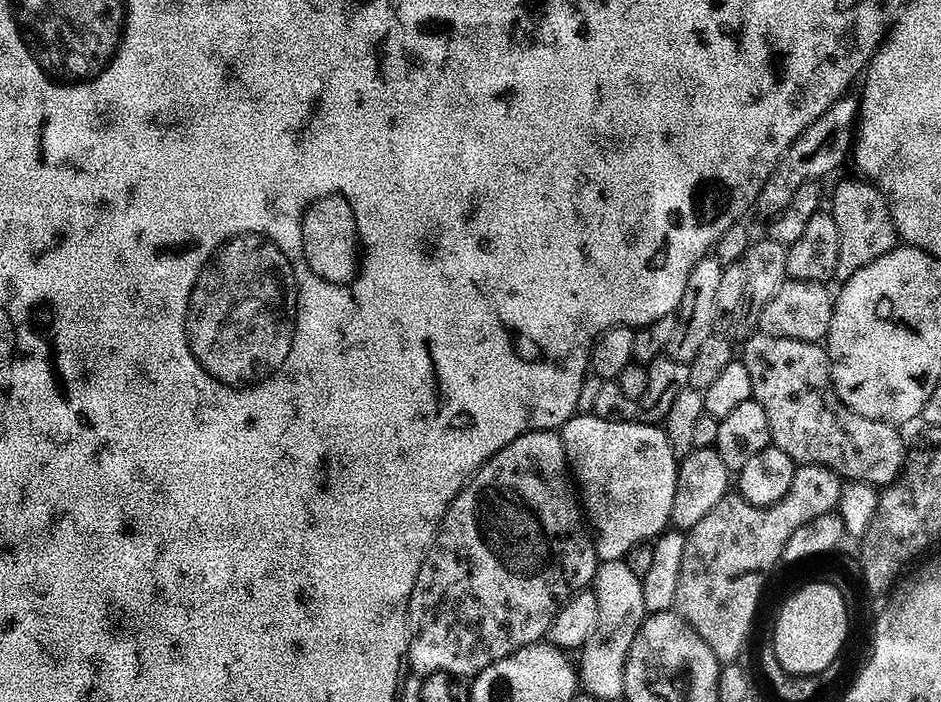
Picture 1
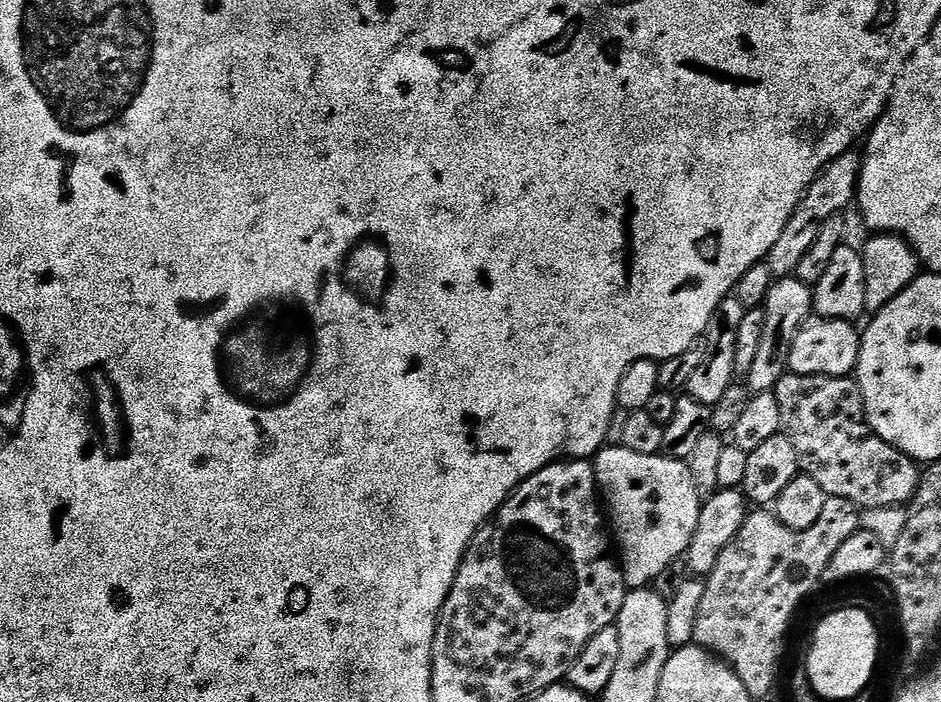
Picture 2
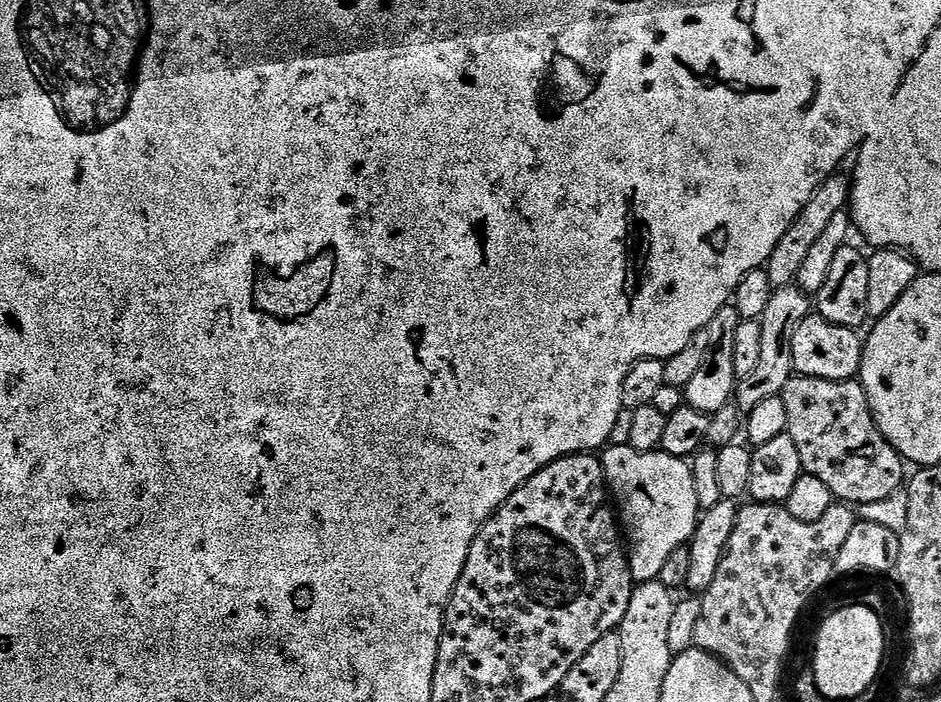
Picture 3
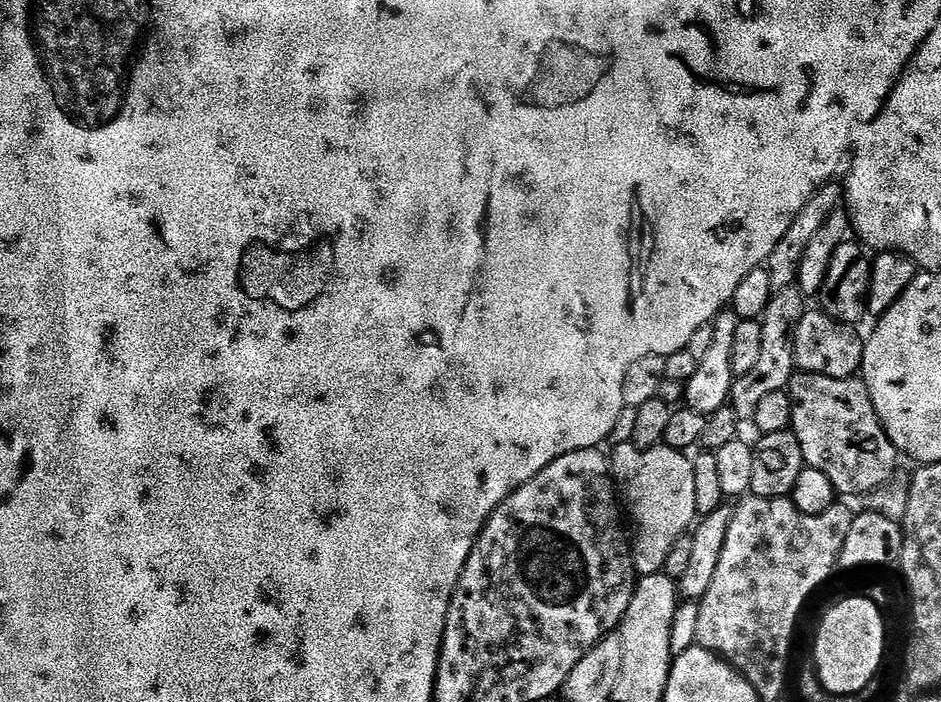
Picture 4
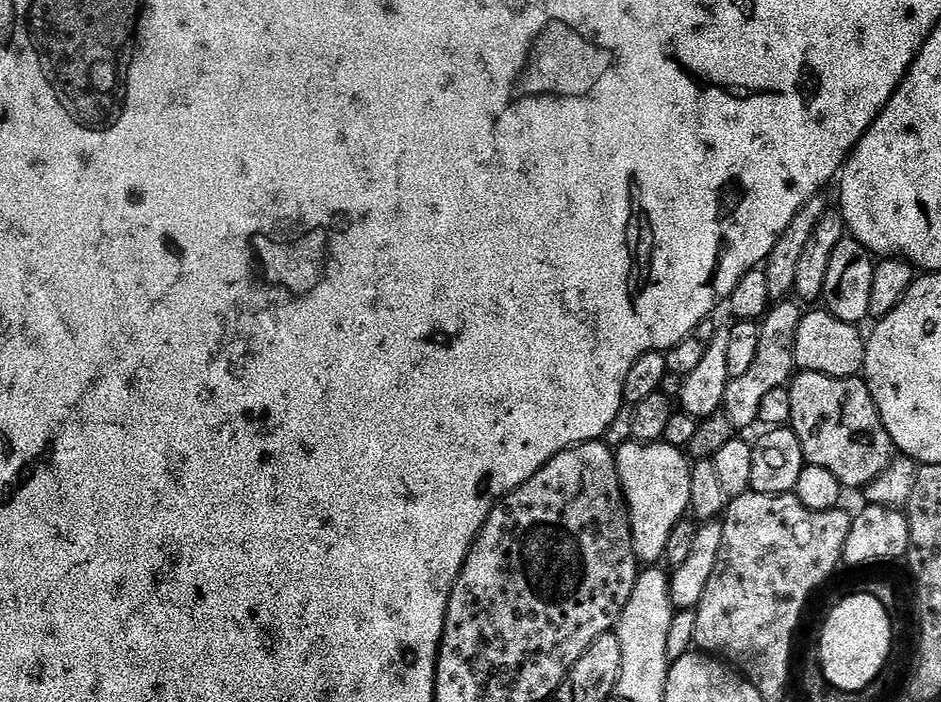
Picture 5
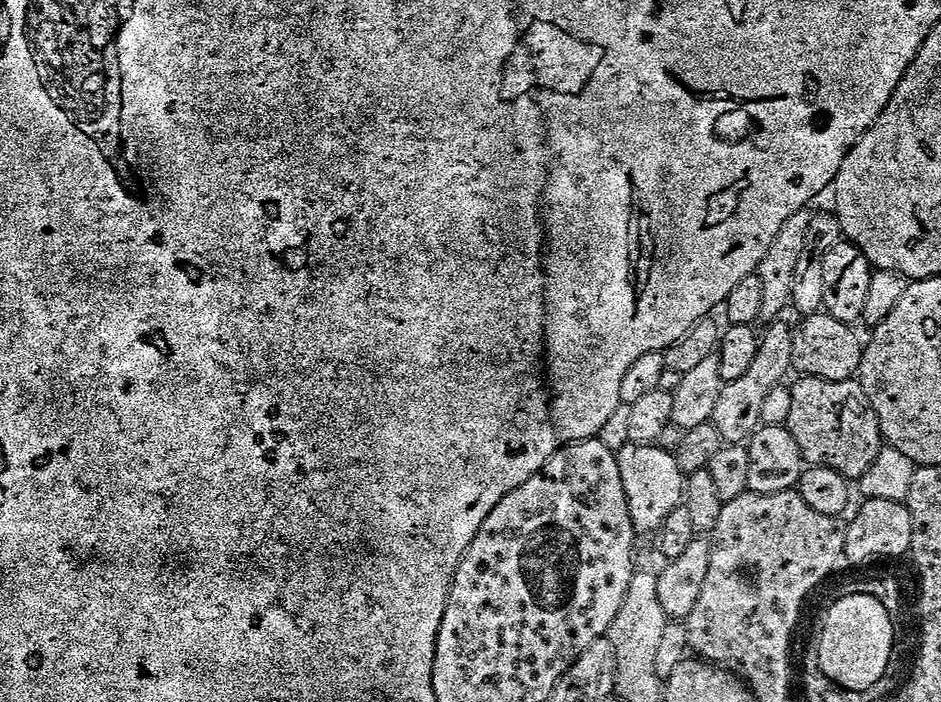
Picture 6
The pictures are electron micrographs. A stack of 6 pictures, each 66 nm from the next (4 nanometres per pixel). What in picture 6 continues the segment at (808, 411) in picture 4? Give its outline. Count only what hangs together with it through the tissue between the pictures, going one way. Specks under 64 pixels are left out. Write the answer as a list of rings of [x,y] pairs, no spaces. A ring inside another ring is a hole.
[[[813,376],[797,379],[797,384],[791,385],[792,406],[787,428],[794,434],[798,448],[802,450],[805,461],[814,468],[829,468],[838,474],[847,476],[849,481],[856,482],[864,478],[875,460],[886,447],[884,431],[880,428],[880,419],[876,408],[872,405],[872,398],[868,389],[859,379],[850,380],[823,380]]]

